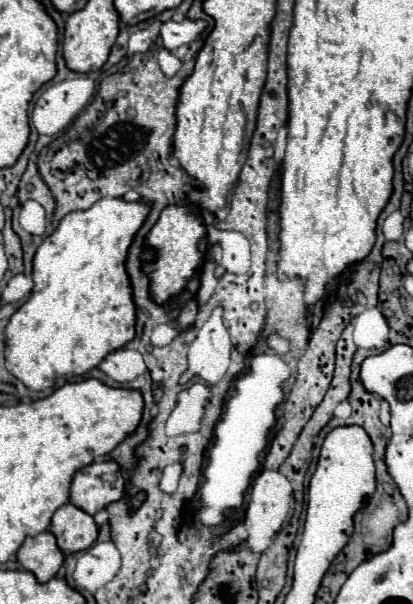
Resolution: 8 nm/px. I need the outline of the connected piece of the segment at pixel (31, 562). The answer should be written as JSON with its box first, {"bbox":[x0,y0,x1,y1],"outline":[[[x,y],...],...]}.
{"bbox":[18,531,64,583],"outline":[[[50,531],[26,537],[18,549],[18,561],[24,569],[32,571],[40,583],[52,579],[64,563],[64,553],[58,549]]]}

